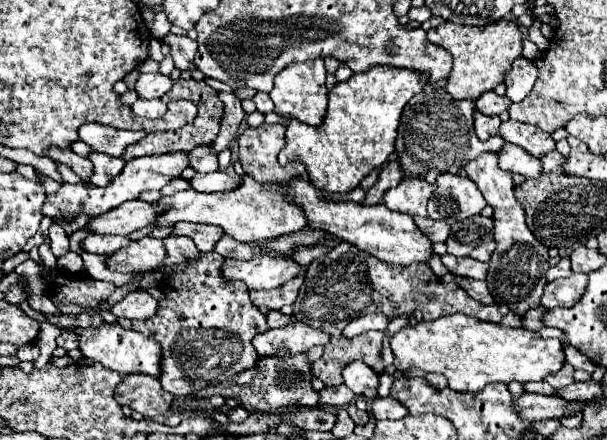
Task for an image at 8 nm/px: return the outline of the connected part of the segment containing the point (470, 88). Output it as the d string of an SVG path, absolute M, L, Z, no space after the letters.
M499 20L481 28L443 22L441 26L427 32L427 40L453 54L453 70L447 78L445 90L455 100L477 100L483 92L493 90L503 82L505 74L511 70L513 60L521 56L521 32L511 20Z

